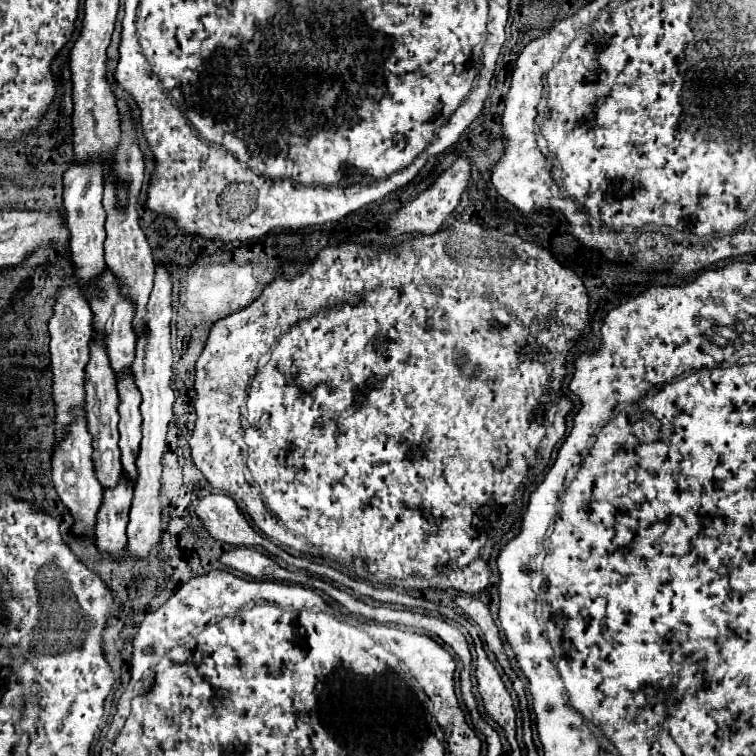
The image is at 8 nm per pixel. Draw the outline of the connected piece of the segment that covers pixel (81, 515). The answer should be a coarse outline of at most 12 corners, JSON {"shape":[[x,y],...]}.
{"shape":[[74,406],[52,482],[88,536],[102,504],[86,410]]}

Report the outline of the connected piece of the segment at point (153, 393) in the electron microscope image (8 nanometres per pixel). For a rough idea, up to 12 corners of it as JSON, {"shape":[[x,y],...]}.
{"shape":[[156,266],[132,372],[142,444],[128,548],[160,542],[160,474],[172,392],[172,274]]}

